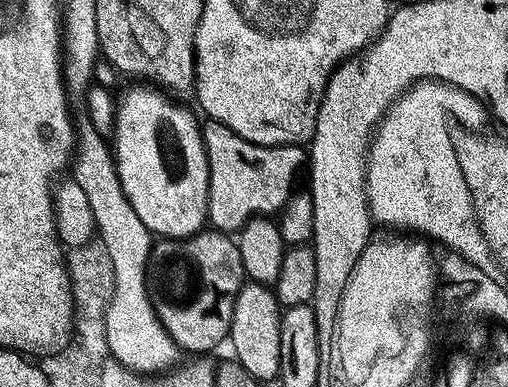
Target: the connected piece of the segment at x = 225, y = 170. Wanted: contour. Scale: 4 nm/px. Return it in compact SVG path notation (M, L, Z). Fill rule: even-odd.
M210 118L204 119L201 127L209 170L207 218L210 227L235 234L256 216L271 218L282 212L296 187L299 171L302 168L304 171L308 163L308 153L297 144L254 144Z

